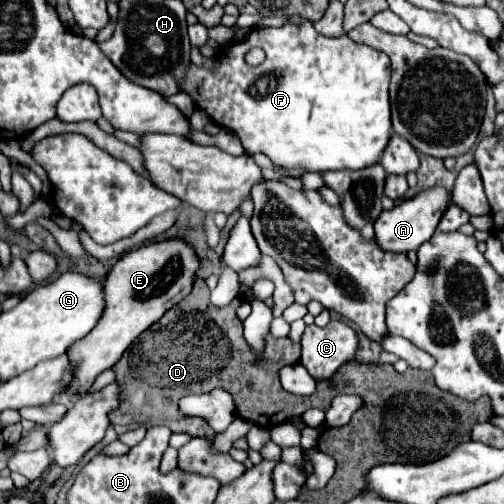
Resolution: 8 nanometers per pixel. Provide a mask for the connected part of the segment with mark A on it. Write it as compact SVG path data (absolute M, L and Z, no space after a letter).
M433 187L433 189L421 191L413 199L401 201L391 211L383 211L379 219L373 223L377 245L383 251L391 251L391 253L407 253L407 251L419 249L419 245L429 241L431 235L435 233L439 217L443 215L443 209L447 209L449 203L451 203L451 195L441 187Z

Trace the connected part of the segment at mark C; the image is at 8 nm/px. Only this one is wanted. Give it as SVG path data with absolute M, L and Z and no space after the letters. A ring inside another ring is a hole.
M331 319L327 327L309 325L301 339L301 363L316 380L327 380L337 369L355 359L359 349L357 331L339 321Z

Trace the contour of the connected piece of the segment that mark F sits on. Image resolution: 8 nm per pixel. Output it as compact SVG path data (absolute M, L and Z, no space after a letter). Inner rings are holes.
M301 21L301 23L289 23L283 27L269 27L269 29L251 29L251 33L247 35L245 41L233 43L227 51L219 51L219 61L221 65L215 69L201 69L191 65L191 69L187 71L187 81L183 81L183 91L189 93L193 97L193 101L197 103L199 109L203 109L217 125L237 133L237 137L241 139L243 147L247 153L265 153L273 163L289 167L289 169L301 169L307 173L323 173L323 171L341 171L341 169L349 169L349 171L359 171L371 165L377 165L389 139L391 139L391 107L389 107L389 79L391 79L391 61L385 53L371 49L367 45L355 43L351 41L347 35L339 35L339 37L325 37L321 33L315 31L311 21ZM251 47L261 47L265 51L265 61L259 67L249 67L245 65L243 57Z

